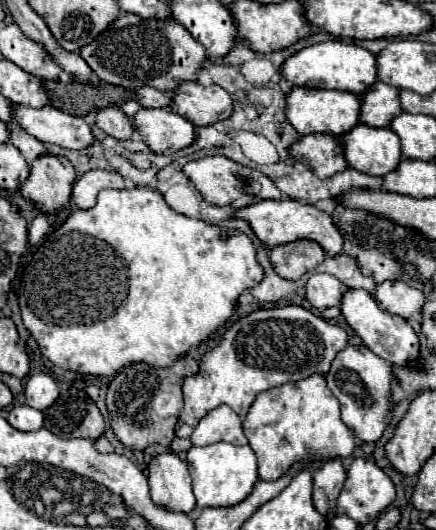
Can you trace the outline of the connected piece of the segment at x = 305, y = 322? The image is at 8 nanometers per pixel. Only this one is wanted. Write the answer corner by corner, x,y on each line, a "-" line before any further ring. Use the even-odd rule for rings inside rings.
302,306
250,312
248,316
232,322
220,342
204,352
198,362
198,372
184,378
184,408
180,412
180,422
196,426
206,412
220,404
226,404
238,416
244,416
258,392
308,378
314,372
326,374
330,370
330,362
346,346
346,340
348,336
340,326
328,324

